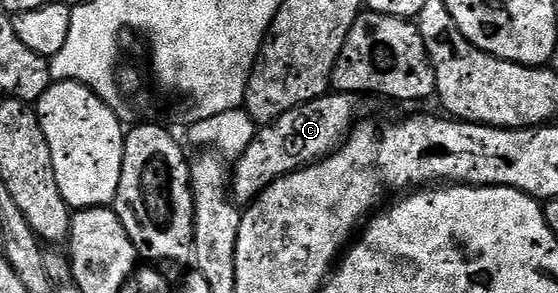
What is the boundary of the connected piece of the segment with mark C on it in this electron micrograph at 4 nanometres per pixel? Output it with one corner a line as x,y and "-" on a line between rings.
328,93
289,109
289,113
281,113
277,121
262,124
256,130
253,141
249,142
249,147
234,160
235,171
233,167
229,175
229,190
236,204
249,205
256,195
260,195
282,175
330,155
363,115
363,103
365,99
362,95

